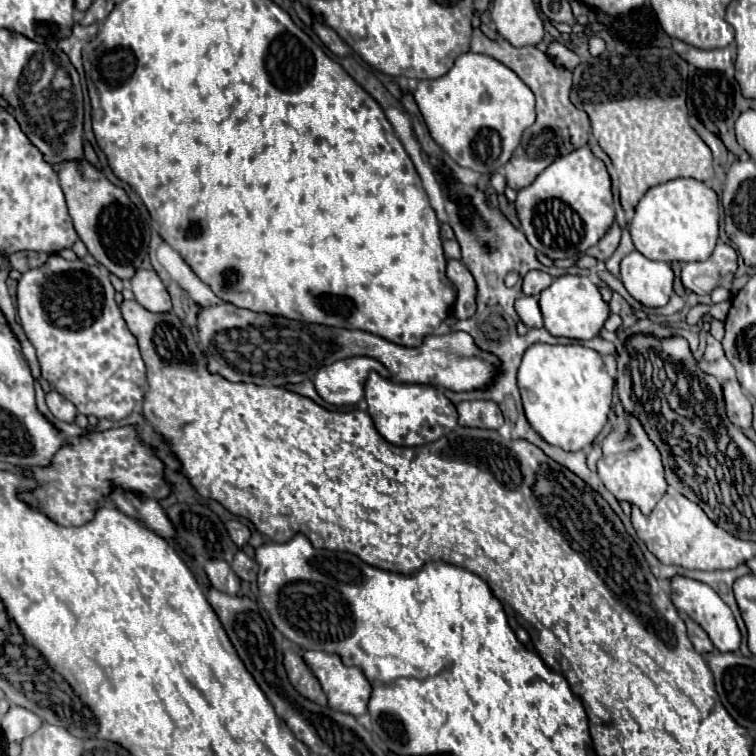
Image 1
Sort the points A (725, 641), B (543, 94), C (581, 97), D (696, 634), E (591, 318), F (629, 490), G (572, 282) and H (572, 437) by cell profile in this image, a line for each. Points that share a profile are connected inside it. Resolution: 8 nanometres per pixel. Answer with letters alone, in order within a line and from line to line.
A
B
C
D
E G
F
H

